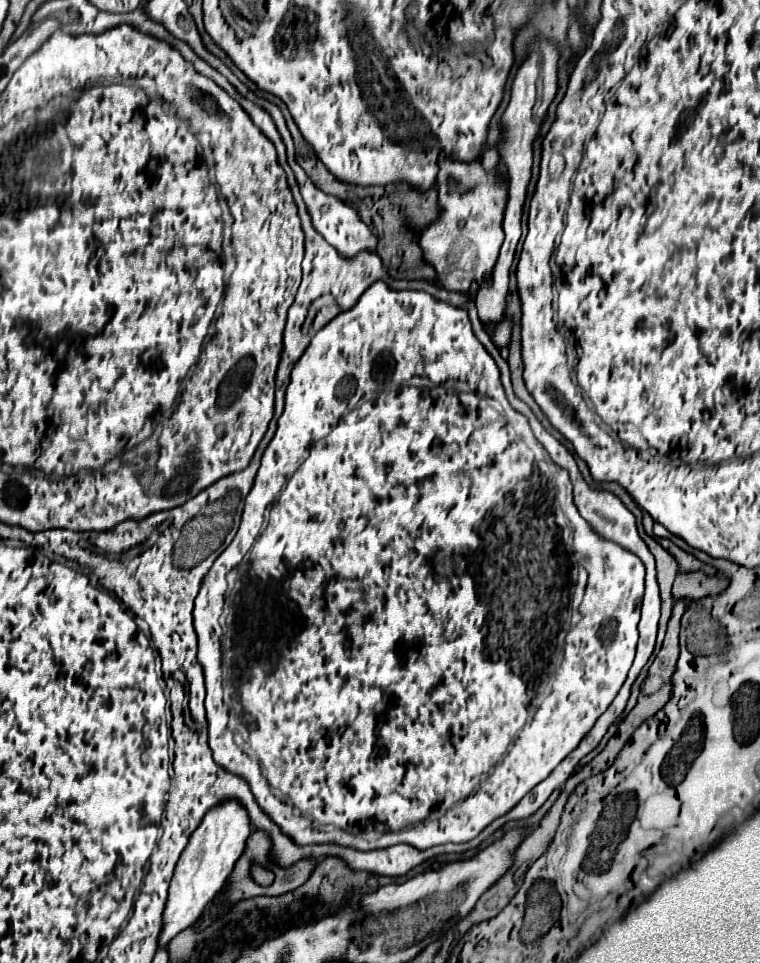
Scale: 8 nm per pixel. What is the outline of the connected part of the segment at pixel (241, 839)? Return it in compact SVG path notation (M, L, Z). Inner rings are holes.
M221 803L205 815L201 825L195 829L187 851L183 851L177 863L177 871L173 875L173 887L169 887L169 907L165 909L167 923L165 931L161 931L161 947L165 947L169 939L173 939L173 935L181 933L203 915L207 903L225 885L237 857L245 847L245 839L249 837L249 833L249 815L245 815L245 809L239 803Z

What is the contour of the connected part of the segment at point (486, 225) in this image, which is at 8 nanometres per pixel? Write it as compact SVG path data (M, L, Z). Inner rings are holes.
M439 159L439 203L443 213L427 229L421 231L423 257L437 271L437 281L447 291L467 293L473 279L479 283L489 275L497 259L497 249L504 239L502 221L508 200L506 169L496 167L485 173L481 163L457 163L455 159Z

